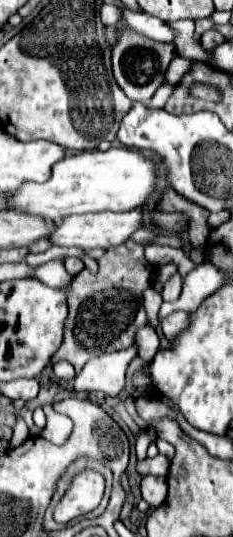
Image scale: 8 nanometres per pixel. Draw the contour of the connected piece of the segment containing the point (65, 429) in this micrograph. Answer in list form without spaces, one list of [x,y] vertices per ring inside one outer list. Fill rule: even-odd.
[[[46,403],[43,406],[43,411],[46,415],[46,426],[41,436],[54,444],[64,444],[71,435],[73,429],[72,420],[55,413],[50,403]]]

